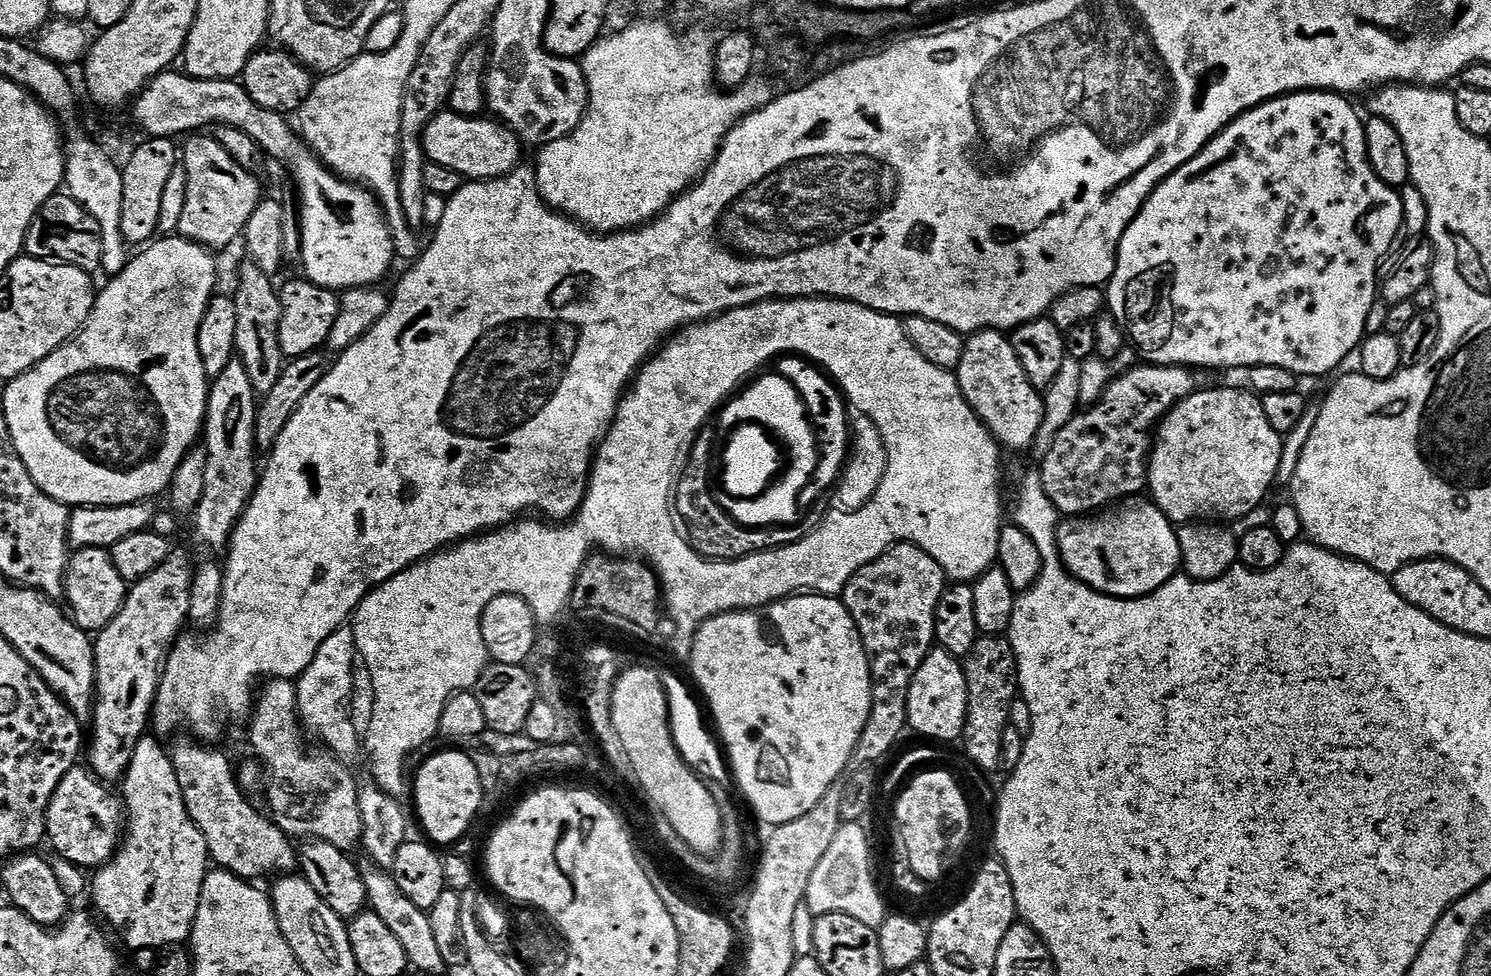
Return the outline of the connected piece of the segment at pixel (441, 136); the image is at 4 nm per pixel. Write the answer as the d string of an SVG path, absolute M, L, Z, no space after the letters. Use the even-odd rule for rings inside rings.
M445 110L424 127L424 154L428 160L438 162L438 166L450 166L458 170L465 181L493 180L505 176L521 167L520 140L507 123L499 119L484 120L483 115L464 116L460 112Z

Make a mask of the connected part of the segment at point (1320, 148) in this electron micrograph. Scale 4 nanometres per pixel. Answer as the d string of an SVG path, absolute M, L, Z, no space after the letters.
M1323 90L1293 92L1286 96L1278 96L1274 100L1267 100L1264 104L1259 104L1258 107L1252 108L1249 112L1242 113L1238 119L1231 120L1199 154L1194 158L1190 158L1190 162L1186 162L1178 170L1174 170L1174 174L1170 174L1149 194L1146 203L1140 207L1140 213L1132 219L1130 226L1124 232L1120 249L1116 252L1116 269L1112 275L1112 279L1106 285L1107 311L1124 328L1125 337L1131 341L1137 353L1143 359L1144 356L1148 359L1145 361L1149 365L1183 366L1197 370L1205 370L1204 368L1219 370L1230 367L1253 368L1254 366L1282 366L1282 370L1290 370L1297 378L1304 378L1304 376L1324 376L1327 372L1334 371L1351 352L1353 355L1359 349L1360 342L1365 337L1366 317L1370 314L1370 306L1374 306L1374 302L1378 298L1378 275L1376 276L1376 271L1380 268L1380 259L1391 250L1392 243L1396 240L1396 235L1401 235L1404 227L1404 219L1402 218L1402 202L1400 201L1399 191L1390 186L1386 186L1386 182L1382 182L1382 178L1378 178L1378 174L1374 174L1374 170L1370 166L1368 155L1366 154L1364 120L1362 116L1359 116L1352 109L1352 104L1348 100L1351 99L1334 92L1325 92Z

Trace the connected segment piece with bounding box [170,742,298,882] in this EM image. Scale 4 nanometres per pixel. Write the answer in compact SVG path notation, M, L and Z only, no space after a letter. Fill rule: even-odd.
M191 743L180 744L176 749L173 747L170 755L174 774L178 774L178 786L182 786L186 810L194 826L202 830L202 838L206 838L211 863L217 869L233 872L249 882L260 882L267 872L295 873L298 868L297 845L244 797L227 754L219 752L216 746Z

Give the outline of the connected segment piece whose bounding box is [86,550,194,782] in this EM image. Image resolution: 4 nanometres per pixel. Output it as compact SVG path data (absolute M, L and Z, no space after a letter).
M169 551L166 562L162 562L158 570L146 574L146 578L129 587L128 597L124 599L122 610L118 610L115 618L95 637L96 703L90 717L92 732L90 728L90 739L86 744L86 764L99 780L123 781L128 774L130 758L134 758L134 750L138 742L149 731L156 707L156 695L160 689L160 678L164 675L164 666L168 662L168 653L172 651L172 645L185 631L184 624L189 623L193 571L194 560L191 560L186 553Z

